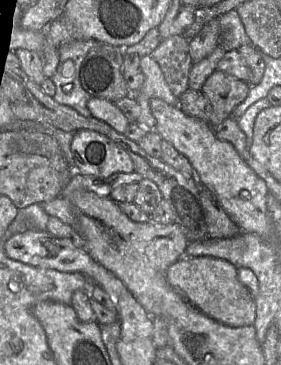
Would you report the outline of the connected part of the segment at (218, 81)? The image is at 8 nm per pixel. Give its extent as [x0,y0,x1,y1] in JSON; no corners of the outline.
[201,70,250,127]

